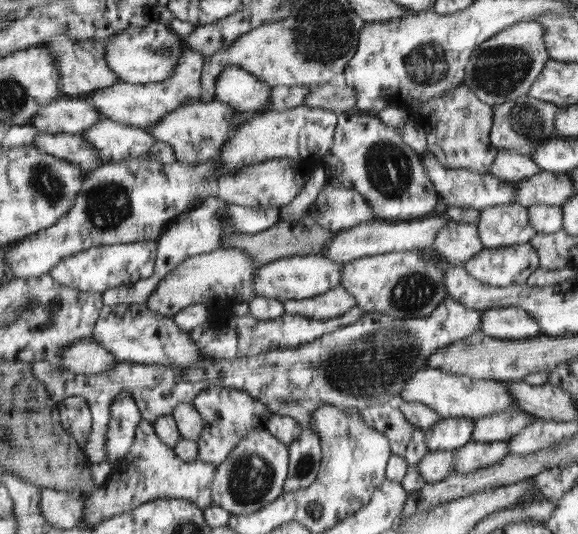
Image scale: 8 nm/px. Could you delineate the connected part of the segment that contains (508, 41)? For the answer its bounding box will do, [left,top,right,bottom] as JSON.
[463,21,548,107]

